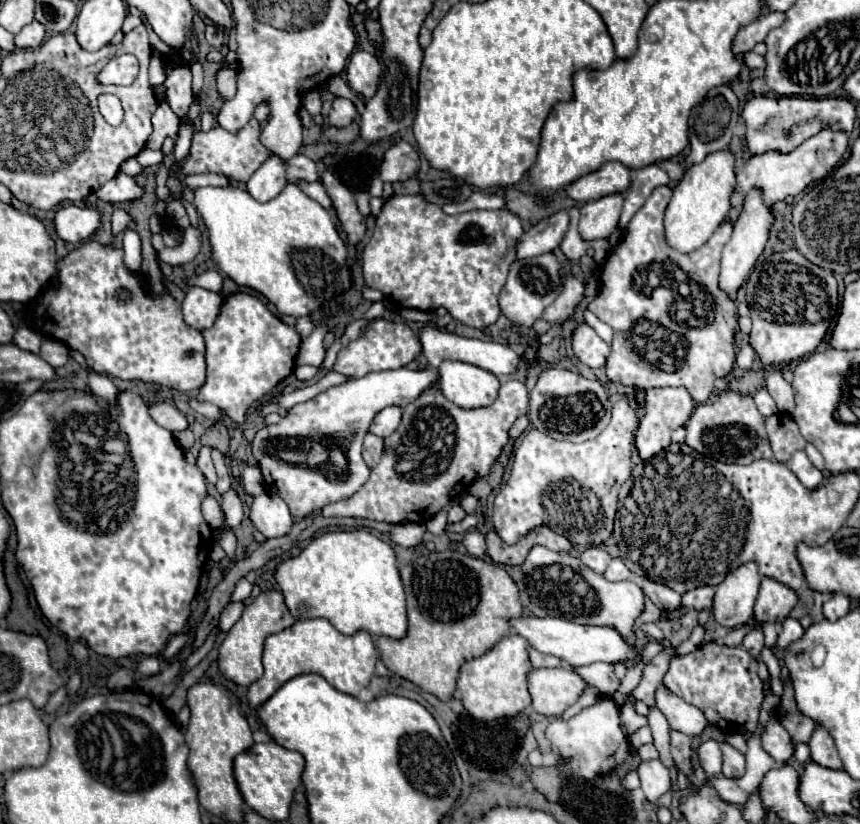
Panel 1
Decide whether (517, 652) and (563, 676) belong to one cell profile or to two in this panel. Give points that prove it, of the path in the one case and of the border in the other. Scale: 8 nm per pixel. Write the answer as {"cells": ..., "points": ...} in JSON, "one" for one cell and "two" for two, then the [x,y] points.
{"cells":"two","points":[[529,710],[532,704],[532,698],[529,694],[528,689],[528,675],[529,672],[531,672],[531,670],[534,669]]}

